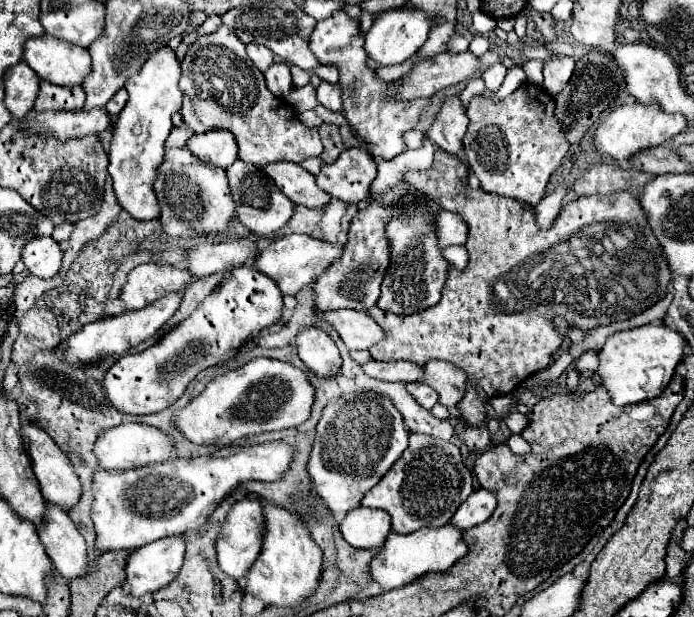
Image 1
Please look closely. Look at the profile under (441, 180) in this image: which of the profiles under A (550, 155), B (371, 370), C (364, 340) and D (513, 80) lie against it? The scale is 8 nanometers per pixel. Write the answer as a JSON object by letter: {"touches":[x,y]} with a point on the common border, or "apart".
{"A":{"touches":[506,197]},"B":{"touches":[398,359]},"C":{"touches":[378,325]},"D":"apart"}

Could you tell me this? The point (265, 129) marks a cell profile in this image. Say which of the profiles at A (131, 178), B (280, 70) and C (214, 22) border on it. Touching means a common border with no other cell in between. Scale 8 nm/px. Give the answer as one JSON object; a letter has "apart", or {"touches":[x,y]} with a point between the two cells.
{"A":{"touches":[179,87]},"B":{"touches":[269,89]},"C":{"touches":[211,33]}}

